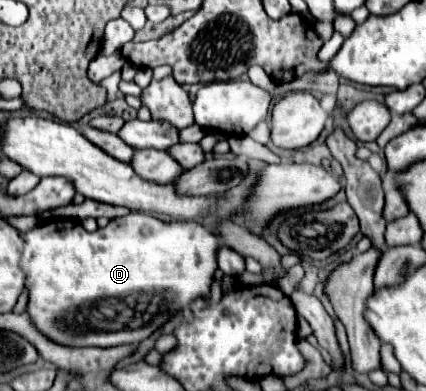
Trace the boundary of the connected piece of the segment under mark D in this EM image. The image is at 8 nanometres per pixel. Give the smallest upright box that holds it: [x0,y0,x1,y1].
[21,212,219,346]

